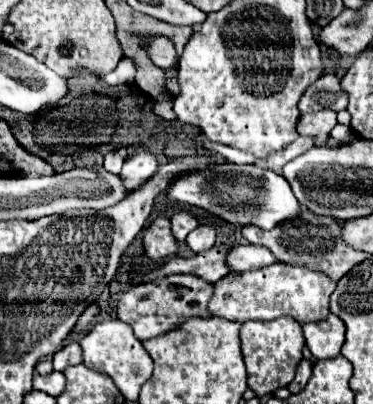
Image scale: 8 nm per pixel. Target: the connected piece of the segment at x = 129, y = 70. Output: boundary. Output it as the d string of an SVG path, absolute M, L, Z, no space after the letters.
M124 56L120 60L120 64L112 72L108 72L108 74L104 74L100 78L106 84L110 84L110 86L118 86L118 84L132 84L134 82L134 76L136 76L136 62L132 58L126 58Z

